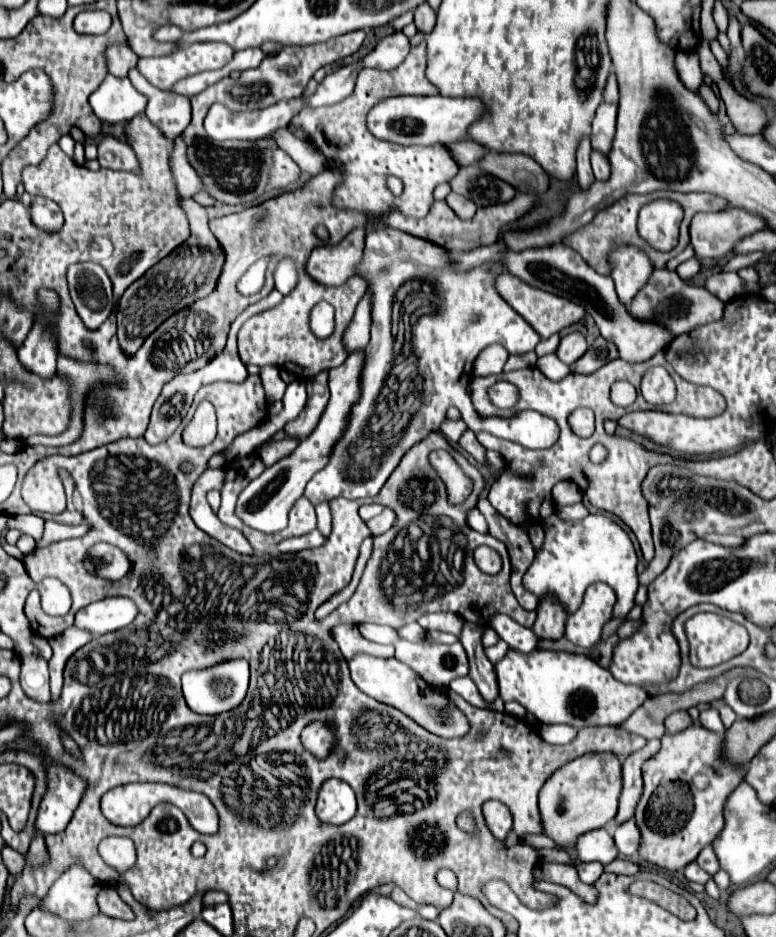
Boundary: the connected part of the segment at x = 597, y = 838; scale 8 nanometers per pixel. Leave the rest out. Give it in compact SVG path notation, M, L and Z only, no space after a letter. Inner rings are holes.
M605 828L601 830L591 830L583 836L573 846L573 852L581 862L601 862L609 864L611 860L617 858L617 848L613 844L613 838Z

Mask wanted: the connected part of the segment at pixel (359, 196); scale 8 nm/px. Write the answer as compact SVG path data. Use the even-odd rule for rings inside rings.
M421 42L419 46L415 46L411 50L411 54L405 58L405 62L399 64L391 72L363 68L359 72L355 92L349 98L345 98L343 102L329 106L329 108L321 108L321 110L313 110L309 106L303 106L299 110L299 114L293 116L293 120L289 122L293 128L303 130L311 142L321 132L323 140L329 146L337 148L337 154L325 154L327 166L331 170L339 170L343 174L343 182L337 184L333 190L331 204L337 210L363 214L367 218L367 224L365 224L367 230L389 228L387 216L391 212L399 212L405 218L417 218L417 220L427 216L431 204L435 202L435 198L433 198L435 186L443 184L443 182L451 182L451 178L459 170L457 162L451 158L447 148L443 148L441 144L435 144L429 150L419 150L415 146L401 146L395 142L379 142L379 138L375 138L367 130L365 118L367 118L369 110L375 104L379 104L379 100L385 100L391 96L411 96L411 94L435 96L435 94L439 94L439 90L427 80L425 68L427 68L427 44ZM387 174L399 176L399 180L403 182L405 190L401 196L395 198L387 190L387 186L385 186Z

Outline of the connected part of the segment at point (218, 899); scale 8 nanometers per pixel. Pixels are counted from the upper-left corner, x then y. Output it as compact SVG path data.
M208 891L203 897L203 908L225 903L229 896L222 891Z

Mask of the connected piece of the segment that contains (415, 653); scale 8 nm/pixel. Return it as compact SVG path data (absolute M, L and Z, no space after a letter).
M407 642L395 644L395 658L411 666L427 684L435 688L447 688L457 676L467 676L467 654L459 642L445 646L433 642Z

